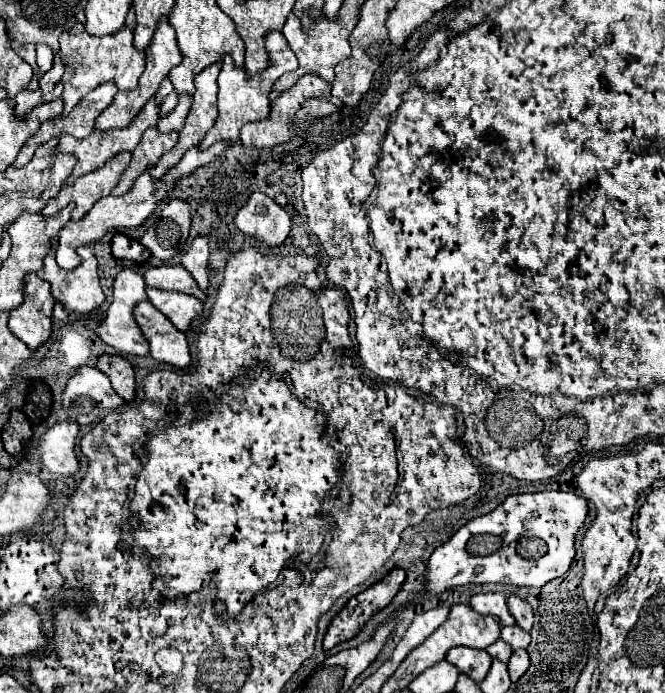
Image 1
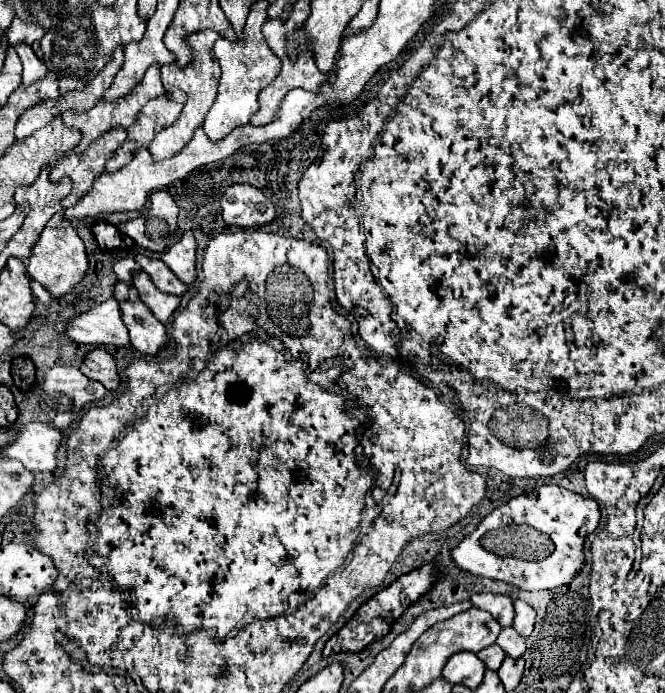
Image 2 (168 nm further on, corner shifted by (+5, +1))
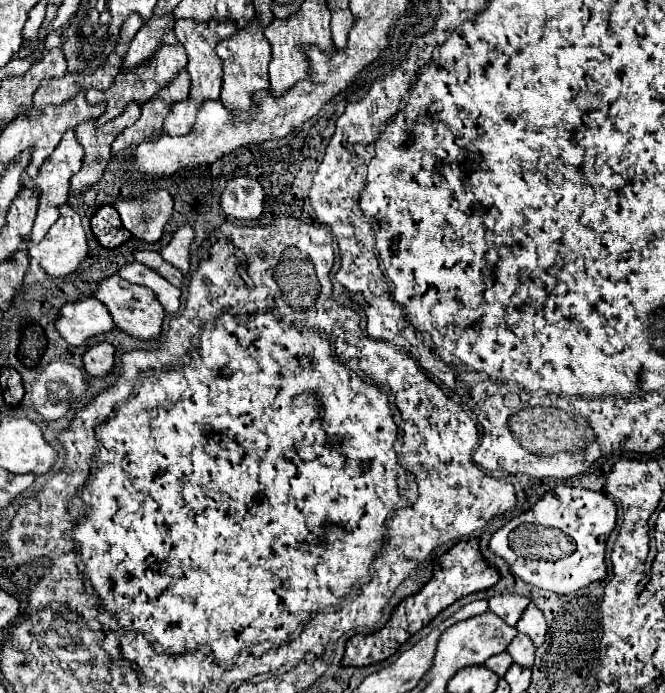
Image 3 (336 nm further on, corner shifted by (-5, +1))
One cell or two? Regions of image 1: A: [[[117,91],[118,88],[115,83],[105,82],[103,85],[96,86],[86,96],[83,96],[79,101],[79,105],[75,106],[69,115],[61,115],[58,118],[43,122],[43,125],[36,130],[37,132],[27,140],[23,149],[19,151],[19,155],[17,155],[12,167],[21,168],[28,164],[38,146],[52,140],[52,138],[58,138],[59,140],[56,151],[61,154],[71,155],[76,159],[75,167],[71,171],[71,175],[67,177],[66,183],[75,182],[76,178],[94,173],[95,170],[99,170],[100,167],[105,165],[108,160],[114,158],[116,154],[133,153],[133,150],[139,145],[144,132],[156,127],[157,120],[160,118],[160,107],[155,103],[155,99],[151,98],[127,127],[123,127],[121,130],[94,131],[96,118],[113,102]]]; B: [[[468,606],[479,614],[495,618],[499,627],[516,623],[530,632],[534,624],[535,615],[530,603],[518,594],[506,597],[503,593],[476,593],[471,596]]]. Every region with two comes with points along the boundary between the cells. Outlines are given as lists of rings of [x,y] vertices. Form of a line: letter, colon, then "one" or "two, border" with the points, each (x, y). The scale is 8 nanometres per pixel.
A: two, border (94, 131), (83, 139), (77, 139), (67, 134), (57, 137)
B: two, border (506, 597), (507, 609), (516, 622)

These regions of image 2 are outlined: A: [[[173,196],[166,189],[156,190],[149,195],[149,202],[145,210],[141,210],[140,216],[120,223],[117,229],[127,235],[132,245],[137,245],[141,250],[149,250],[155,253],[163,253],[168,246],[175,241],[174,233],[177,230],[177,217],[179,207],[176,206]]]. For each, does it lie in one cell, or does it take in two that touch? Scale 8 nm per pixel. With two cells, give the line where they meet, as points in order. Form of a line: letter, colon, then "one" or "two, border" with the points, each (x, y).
A: one

